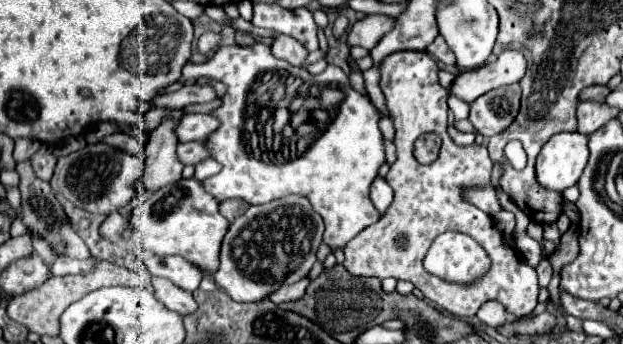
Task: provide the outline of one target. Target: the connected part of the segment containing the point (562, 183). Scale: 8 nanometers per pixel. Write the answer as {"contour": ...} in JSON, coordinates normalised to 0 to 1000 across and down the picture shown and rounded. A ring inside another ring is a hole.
{"contour":[[[929,381],[891,387],[862,456],[862,520],[878,549],[904,555],[929,526],[942,462],[942,392]]]}

